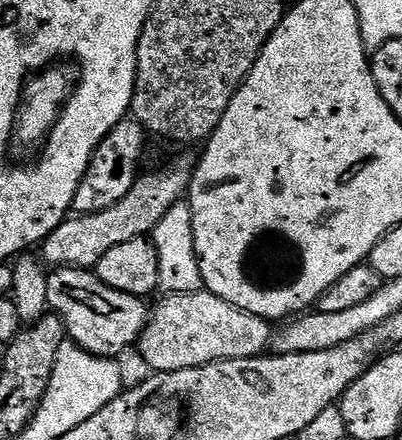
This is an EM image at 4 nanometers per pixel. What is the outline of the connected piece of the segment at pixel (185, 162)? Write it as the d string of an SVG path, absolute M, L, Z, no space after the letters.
M182 155L167 165L166 171L159 175L139 174L124 201L116 201L112 209L104 209L91 215L75 214L67 217L51 235L40 244L40 258L43 264L51 268L81 267L97 268L100 257L124 241L141 239L149 236L160 225L160 220L172 209L172 205L183 202L190 190L190 182L196 166L195 156Z

